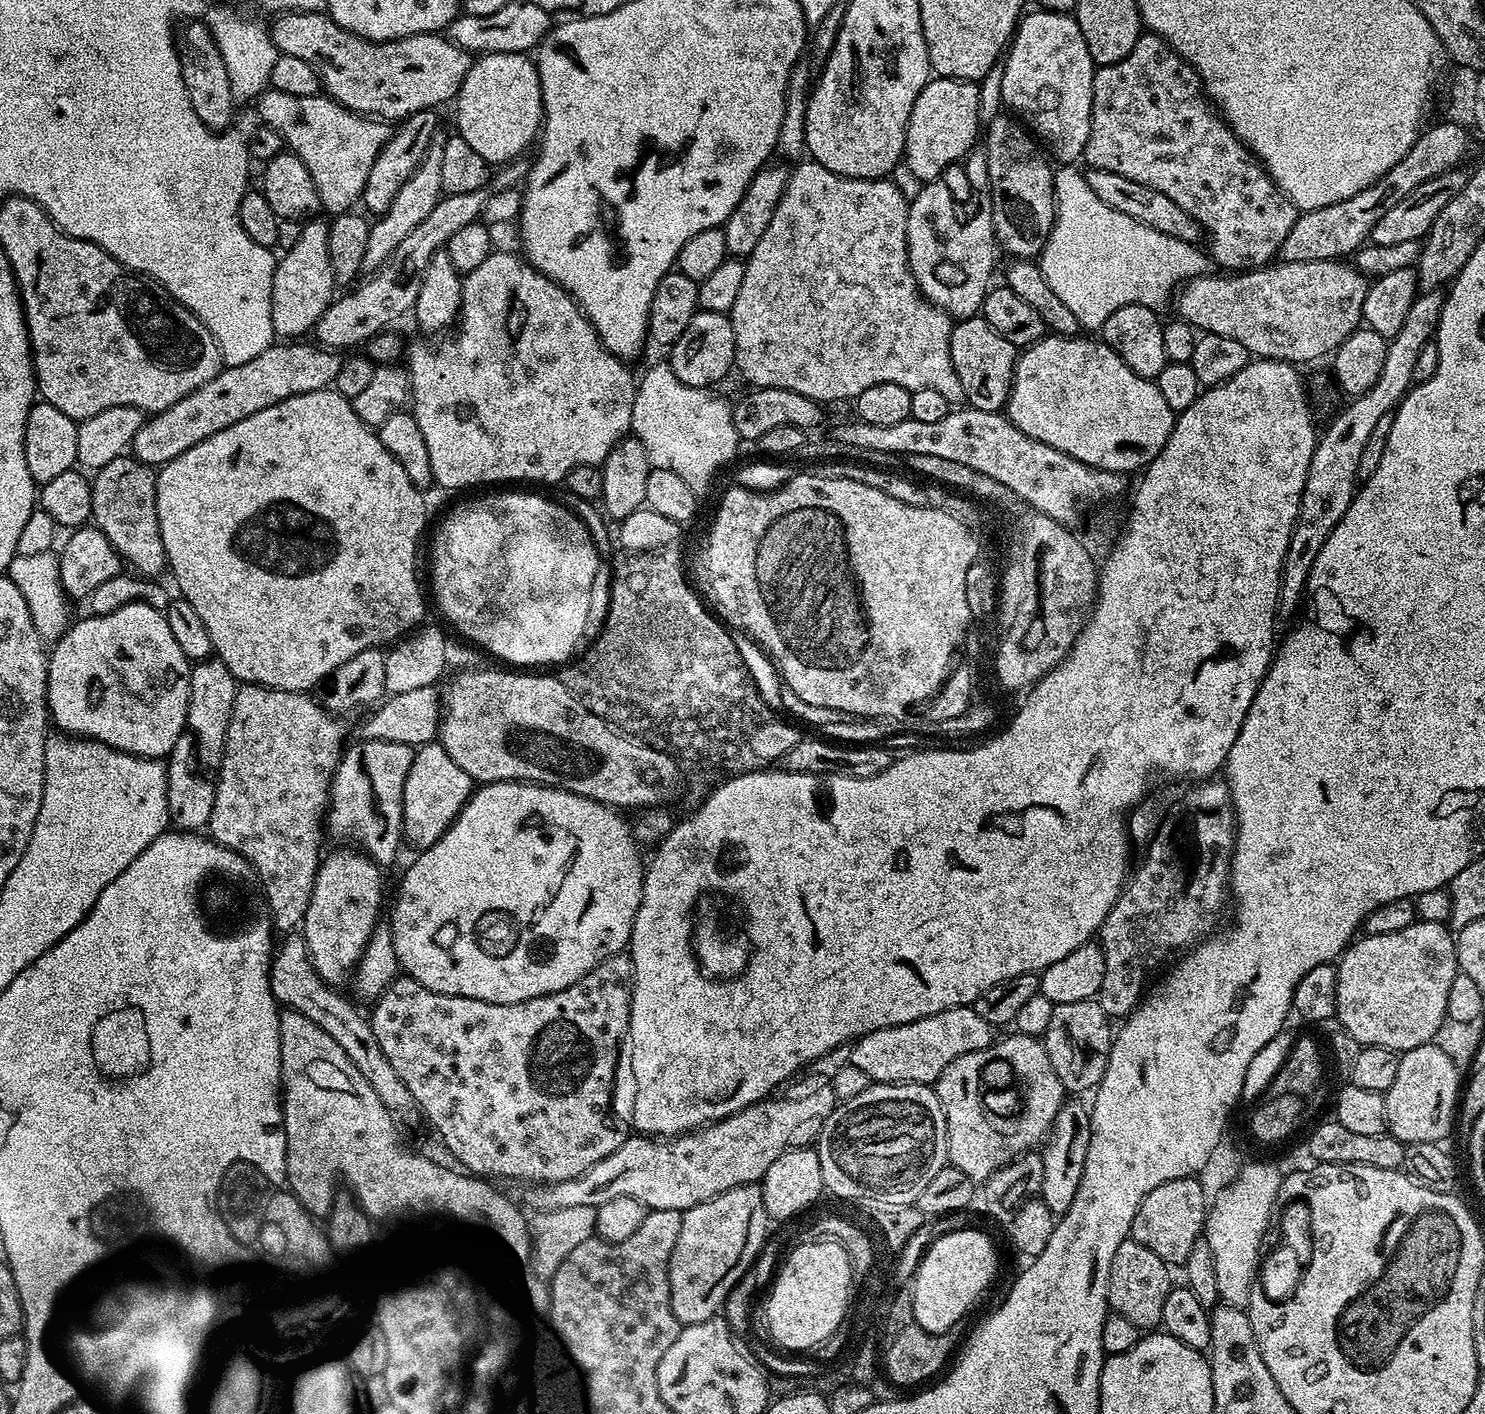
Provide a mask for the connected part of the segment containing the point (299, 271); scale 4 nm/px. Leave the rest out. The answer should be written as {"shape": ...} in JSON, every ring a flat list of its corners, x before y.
{"shape":[[320,219,307,221,298,243,279,257,272,279,272,331,277,337,300,338,303,332,311,333,333,302,338,285,330,266,329,221]]}

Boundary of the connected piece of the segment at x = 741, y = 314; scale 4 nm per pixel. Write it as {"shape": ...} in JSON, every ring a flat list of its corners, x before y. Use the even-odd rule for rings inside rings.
{"shape":[[811,158,797,163,795,167,791,169,786,190,774,210,774,218,770,218,770,226,766,226,766,234,758,238,758,246,754,246,754,250,746,258,742,290,738,290,738,298,734,298,730,315,736,343,735,371,737,373,740,371,749,380,752,388,785,388,798,394,806,394,806,398,817,402,825,402,824,400,852,402,858,394,862,394,862,390,870,390,870,386,878,386,878,382,894,382,894,386,906,386,906,390,911,392,938,390,938,394,942,394,942,398,950,402,963,401,962,382,958,382,958,374,950,358,953,317,944,309,931,304,921,294,908,268,906,218,909,197,907,195,904,197,903,190,892,181,892,178,867,180,853,176,839,176,834,170,826,170,826,166,816,163]]}

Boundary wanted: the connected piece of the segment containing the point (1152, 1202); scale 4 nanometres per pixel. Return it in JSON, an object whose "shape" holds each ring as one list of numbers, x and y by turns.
{"shape":[[1190,1176,1154,1186,1154,1190,1142,1198,1138,1214,1134,1214,1131,1239,1146,1246,1146,1250,1154,1250,1154,1254,1158,1254,1165,1264,1183,1265,1190,1250,1203,1237,1204,1224,1208,1220,1210,1196,1204,1193,1203,1187,1205,1185,1199,1179]]}

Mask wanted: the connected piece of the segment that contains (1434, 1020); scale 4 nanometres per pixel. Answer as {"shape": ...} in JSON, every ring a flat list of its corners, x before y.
{"shape":[[1417,919,1406,930,1398,930,1398,934,1361,935,1344,949,1338,960,1335,1019,1361,1046,1377,1044,1399,1054,1433,1043,1436,1031,1448,1020,1446,1000,1450,998,1450,982,1454,982,1457,971,1456,941,1444,924]]}

